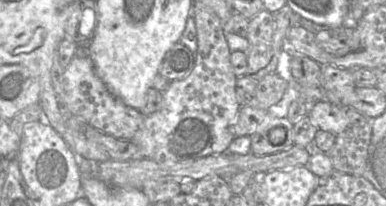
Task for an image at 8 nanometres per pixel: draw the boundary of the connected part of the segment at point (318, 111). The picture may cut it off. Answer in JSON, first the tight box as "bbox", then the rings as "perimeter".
{"bbox":[308,101,349,135],"perimeter":[[[328,101],[315,102],[310,106],[308,117],[317,128],[338,135],[349,125],[345,108]]]}

